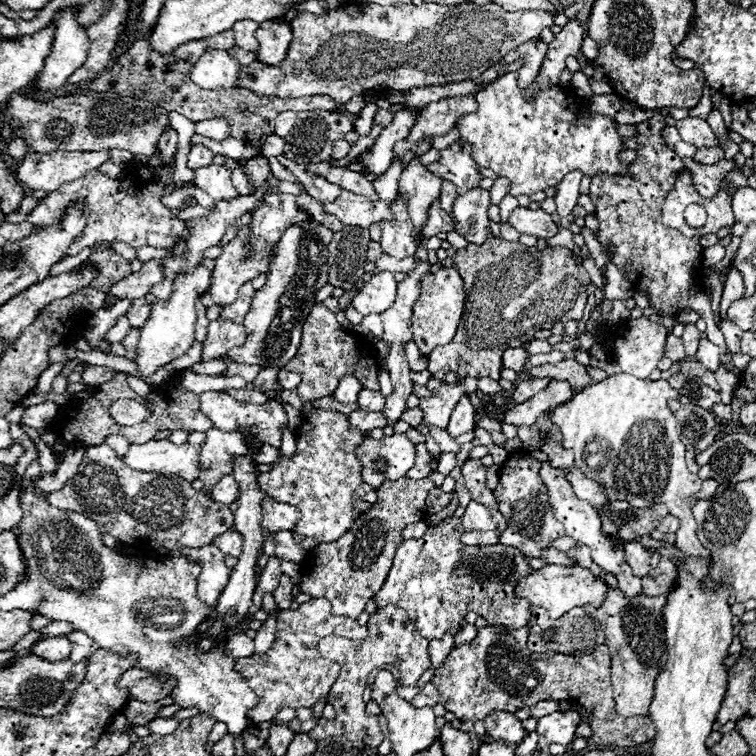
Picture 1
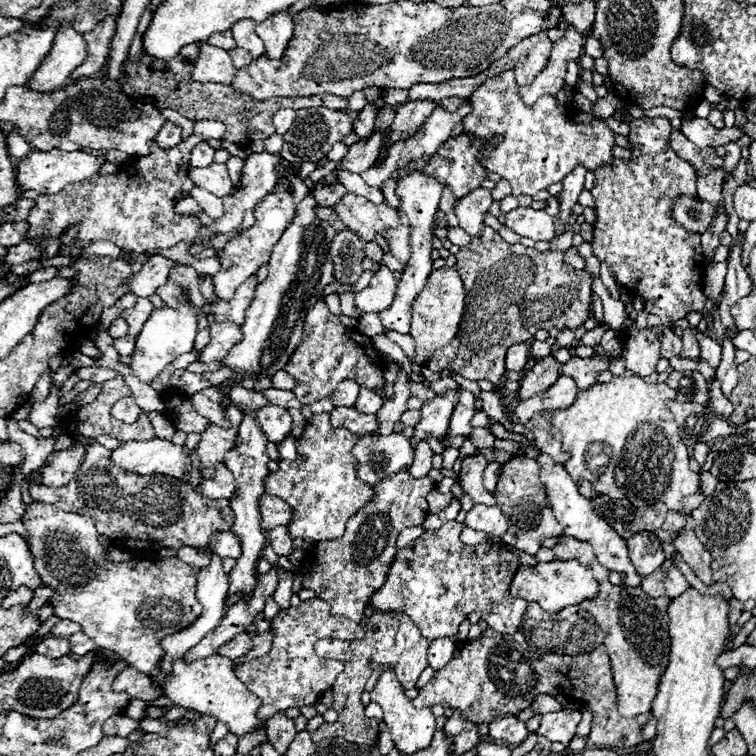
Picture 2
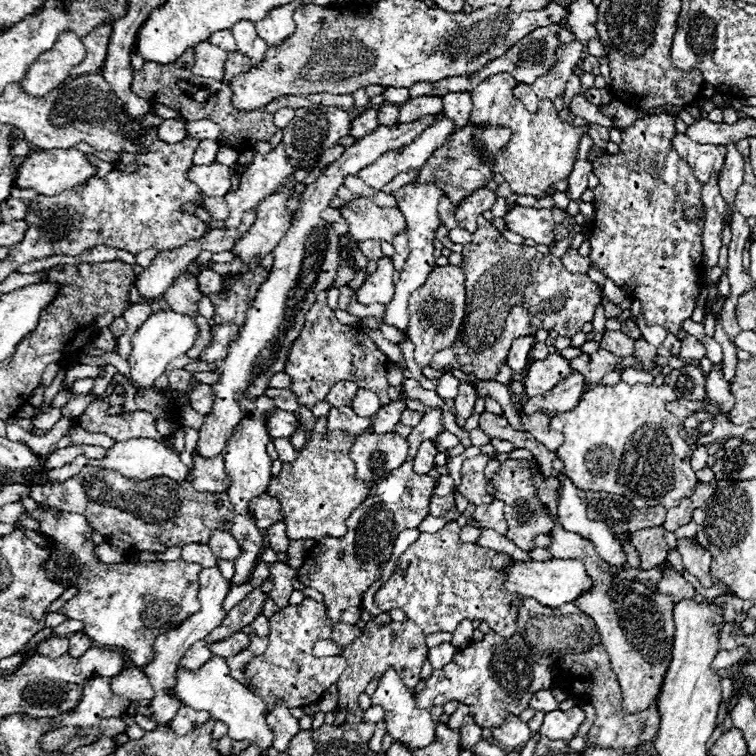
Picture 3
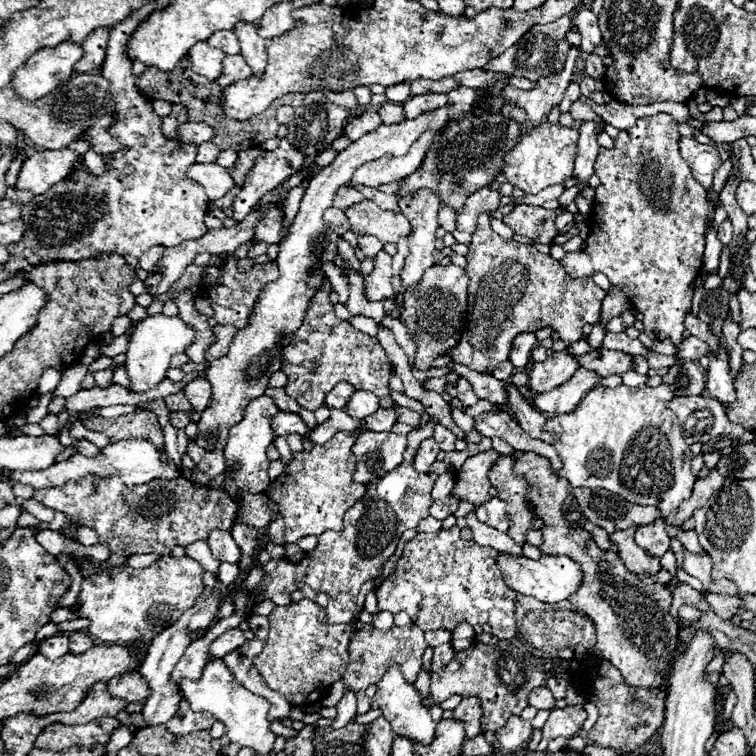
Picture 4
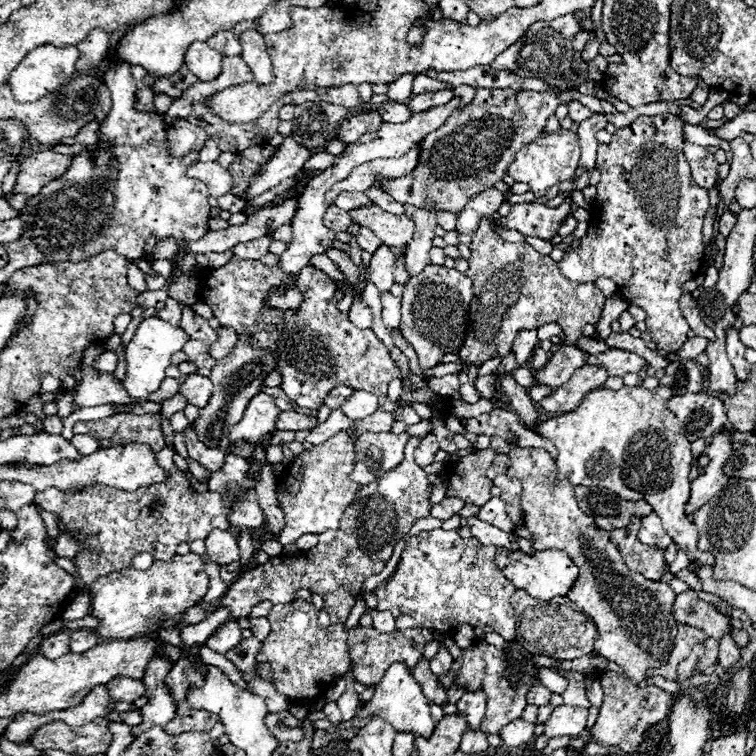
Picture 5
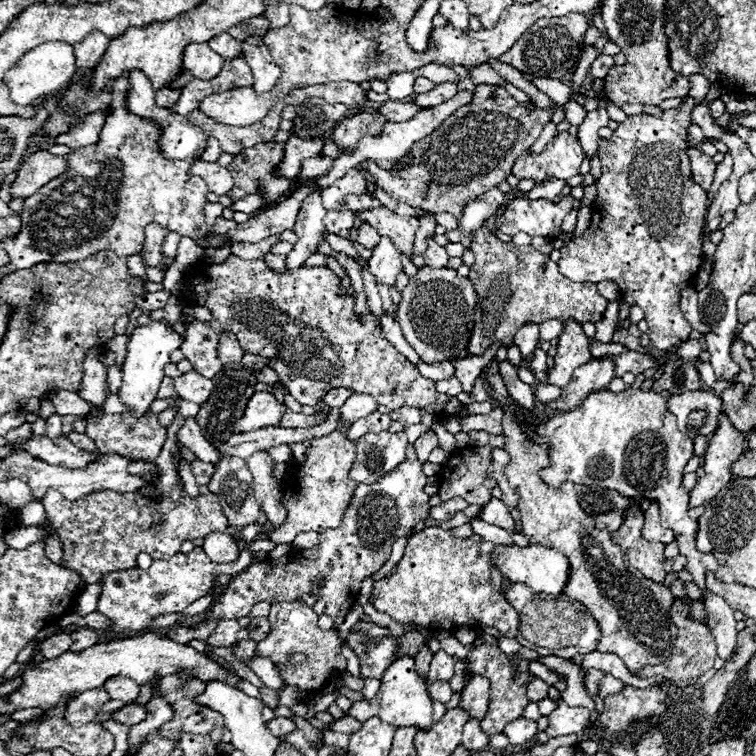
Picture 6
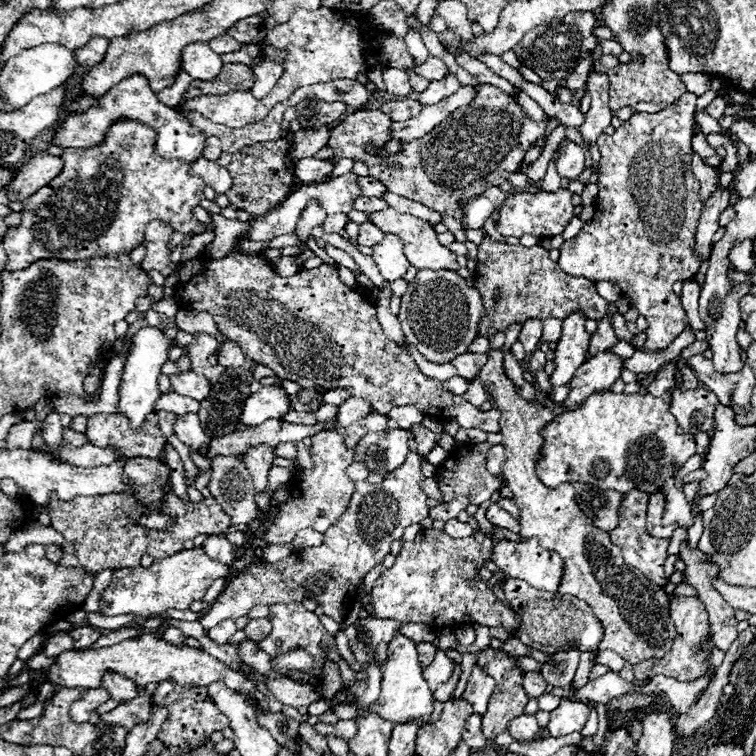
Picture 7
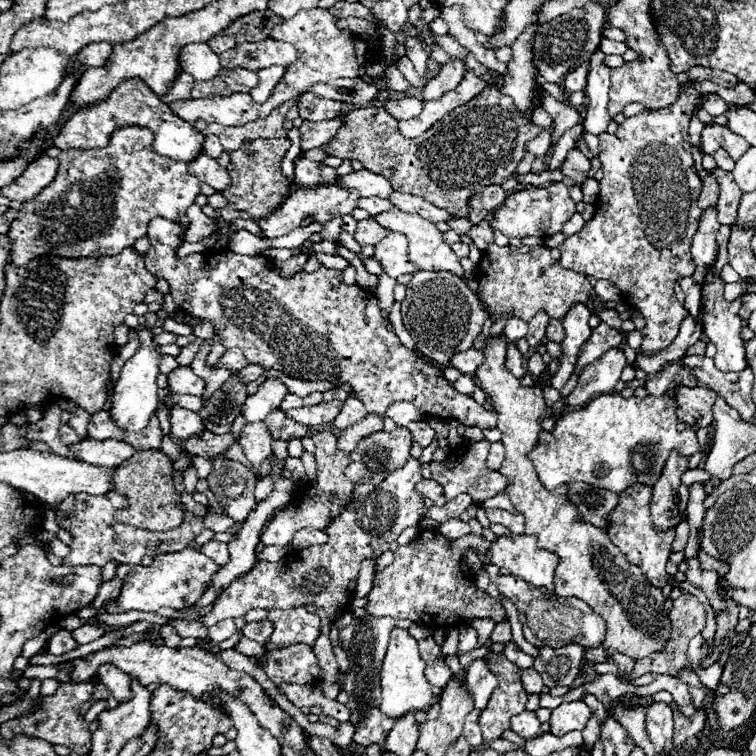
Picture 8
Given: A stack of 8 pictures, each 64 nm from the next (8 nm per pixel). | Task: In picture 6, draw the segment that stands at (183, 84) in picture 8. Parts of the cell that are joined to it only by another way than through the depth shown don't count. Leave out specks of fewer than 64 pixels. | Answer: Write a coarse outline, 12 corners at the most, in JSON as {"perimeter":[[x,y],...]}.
{"perimeter":[[162,88],[156,92],[156,104],[162,108],[178,100],[180,92]]}

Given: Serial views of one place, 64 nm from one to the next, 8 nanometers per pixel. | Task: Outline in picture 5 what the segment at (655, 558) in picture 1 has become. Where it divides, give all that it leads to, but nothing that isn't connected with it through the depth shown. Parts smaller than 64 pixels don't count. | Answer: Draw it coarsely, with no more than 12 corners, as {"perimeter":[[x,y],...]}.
{"perimeter":[[652,512],[642,520],[640,542],[666,550],[672,538]]}

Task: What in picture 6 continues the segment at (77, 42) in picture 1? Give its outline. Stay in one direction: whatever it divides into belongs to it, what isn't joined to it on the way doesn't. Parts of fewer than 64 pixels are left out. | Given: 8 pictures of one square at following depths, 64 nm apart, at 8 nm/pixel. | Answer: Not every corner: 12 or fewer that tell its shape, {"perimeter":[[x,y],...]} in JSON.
{"perimeter":[[74,48],[28,50],[4,76],[12,102],[26,106],[66,86]]}

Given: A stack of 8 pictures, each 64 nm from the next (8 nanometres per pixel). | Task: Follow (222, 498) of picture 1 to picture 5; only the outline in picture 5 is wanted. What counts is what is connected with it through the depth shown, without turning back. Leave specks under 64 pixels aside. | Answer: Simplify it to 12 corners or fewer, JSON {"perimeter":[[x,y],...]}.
{"perimeter":[[186,428],[188,456],[210,474],[220,470],[226,452],[204,446],[194,428]]}

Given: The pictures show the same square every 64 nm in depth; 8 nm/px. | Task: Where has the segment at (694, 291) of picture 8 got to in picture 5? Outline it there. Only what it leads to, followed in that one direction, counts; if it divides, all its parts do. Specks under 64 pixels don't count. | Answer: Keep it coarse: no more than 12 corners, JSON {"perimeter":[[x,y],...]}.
{"perimeter":[[690,292],[680,298],[682,314],[696,336],[712,342],[714,332],[702,322]]}

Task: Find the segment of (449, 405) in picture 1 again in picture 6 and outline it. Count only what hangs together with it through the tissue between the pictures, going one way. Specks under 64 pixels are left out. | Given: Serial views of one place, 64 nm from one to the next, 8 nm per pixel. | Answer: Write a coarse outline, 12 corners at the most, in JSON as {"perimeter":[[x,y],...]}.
{"perimeter":[[410,444],[320,546],[252,564],[208,618],[308,592],[340,626],[392,542],[430,516]]}

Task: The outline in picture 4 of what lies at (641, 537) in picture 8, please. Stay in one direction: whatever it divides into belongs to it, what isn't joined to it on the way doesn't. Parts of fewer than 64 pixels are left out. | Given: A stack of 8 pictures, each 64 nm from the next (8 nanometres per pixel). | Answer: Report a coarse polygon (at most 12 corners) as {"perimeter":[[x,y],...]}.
{"perimeter":[[636,528],[610,534],[630,572],[658,572],[660,560],[650,558],[634,542]]}

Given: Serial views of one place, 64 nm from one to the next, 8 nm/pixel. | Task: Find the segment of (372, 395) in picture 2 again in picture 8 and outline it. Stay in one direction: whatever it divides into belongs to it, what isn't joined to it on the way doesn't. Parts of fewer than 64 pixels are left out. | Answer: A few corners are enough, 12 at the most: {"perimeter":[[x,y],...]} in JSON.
{"perimeter":[[350,396],[334,426],[338,430],[368,416],[362,400]]}

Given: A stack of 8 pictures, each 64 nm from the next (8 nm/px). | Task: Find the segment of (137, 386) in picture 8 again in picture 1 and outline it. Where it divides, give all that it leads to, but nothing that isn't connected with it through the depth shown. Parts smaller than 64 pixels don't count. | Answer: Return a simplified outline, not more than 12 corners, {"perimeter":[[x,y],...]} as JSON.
{"perimeter":[[212,272],[176,274],[168,300],[152,304],[136,364],[144,376],[194,342],[196,302]]}

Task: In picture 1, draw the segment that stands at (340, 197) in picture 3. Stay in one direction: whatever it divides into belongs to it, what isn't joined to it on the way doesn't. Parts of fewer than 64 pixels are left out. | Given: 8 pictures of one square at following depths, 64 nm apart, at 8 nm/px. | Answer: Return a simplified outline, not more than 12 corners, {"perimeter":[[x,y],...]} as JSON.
{"perimeter":[[288,160],[278,162],[296,176],[320,204],[334,202],[342,188],[314,176],[304,164]]}

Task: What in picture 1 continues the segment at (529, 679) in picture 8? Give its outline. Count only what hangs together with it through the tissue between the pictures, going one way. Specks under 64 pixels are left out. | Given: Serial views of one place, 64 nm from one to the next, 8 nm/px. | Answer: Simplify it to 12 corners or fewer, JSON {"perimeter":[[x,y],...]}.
{"perimeter":[[542,700],[530,708],[532,718],[558,710],[556,702]]}

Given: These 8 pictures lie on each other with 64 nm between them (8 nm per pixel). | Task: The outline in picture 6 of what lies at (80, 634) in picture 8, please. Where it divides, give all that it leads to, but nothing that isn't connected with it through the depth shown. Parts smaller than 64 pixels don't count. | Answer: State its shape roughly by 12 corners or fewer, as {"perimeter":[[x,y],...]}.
{"perimeter":[[90,628],[70,634],[72,652],[98,644],[98,634]]}

